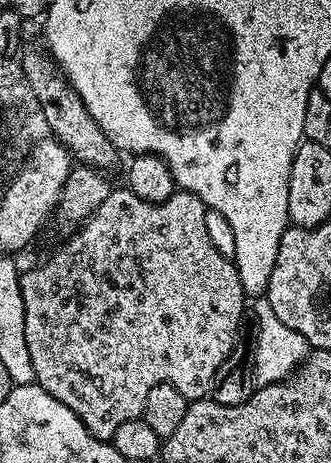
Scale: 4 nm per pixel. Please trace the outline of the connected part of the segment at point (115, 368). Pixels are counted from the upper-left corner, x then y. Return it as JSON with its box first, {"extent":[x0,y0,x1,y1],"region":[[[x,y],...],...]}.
{"extent":[19,188,245,440],"region":[[[115,188],[105,204],[101,204],[97,212],[93,212],[93,216],[72,233],[75,234],[72,238],[65,239],[40,266],[35,266],[32,270],[24,269],[20,273],[19,287],[25,304],[25,345],[29,347],[29,360],[33,360],[35,382],[45,388],[49,396],[61,400],[65,408],[72,410],[94,438],[110,440],[113,432],[117,432],[117,428],[121,428],[125,420],[143,417],[145,396],[149,396],[149,388],[153,388],[153,384],[174,382],[178,385],[181,396],[188,400],[208,397],[213,376],[217,376],[217,368],[225,364],[229,352],[235,347],[239,323],[245,318],[243,285],[234,261],[221,256],[221,252],[213,248],[213,240],[209,240],[209,232],[205,229],[207,212],[203,201],[187,190],[179,190],[163,203],[147,203],[132,190]]]}

